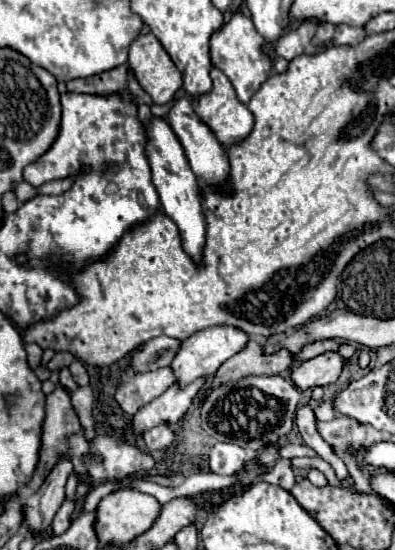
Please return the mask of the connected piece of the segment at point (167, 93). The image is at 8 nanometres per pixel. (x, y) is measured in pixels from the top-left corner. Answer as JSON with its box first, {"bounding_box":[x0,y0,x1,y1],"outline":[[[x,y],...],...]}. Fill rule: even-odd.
{"bounding_box":[130,34,182,104],"outline":[[[154,34],[138,36],[130,46],[130,68],[154,104],[166,104],[182,86],[182,74]]]}

